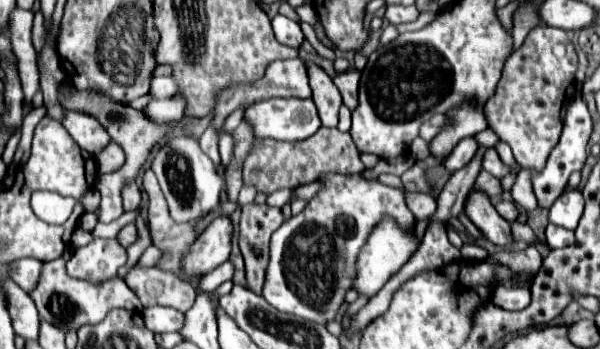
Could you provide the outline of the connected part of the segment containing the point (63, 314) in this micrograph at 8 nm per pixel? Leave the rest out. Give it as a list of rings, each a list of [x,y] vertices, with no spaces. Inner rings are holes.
[[[62,257],[44,263],[40,281],[36,285],[36,289],[32,291],[32,299],[38,307],[40,317],[46,323],[52,323],[54,327],[60,327],[64,333],[68,333],[70,329],[78,331],[82,325],[94,325],[106,319],[110,309],[128,309],[132,312],[142,312],[143,306],[140,299],[124,283],[124,279],[116,277],[116,279],[106,279],[102,285],[96,285],[92,281],[80,281],[80,279],[72,279],[66,275],[64,271],[66,262]]]

